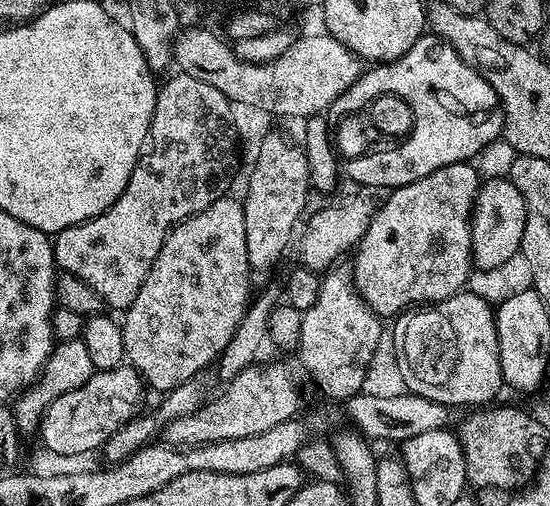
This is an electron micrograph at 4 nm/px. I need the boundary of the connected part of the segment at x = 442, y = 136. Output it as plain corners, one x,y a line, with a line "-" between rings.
424,34
419,37
419,41
412,46
404,56
398,56
396,60
380,63
378,66
371,66
364,71
345,94
341,94
335,99
334,104
337,110
350,110
357,107
357,102
371,100
375,92
403,92
406,100
411,100
413,115
419,116
419,125
413,126
413,139
405,142
403,156
399,160
371,160
367,168
354,168
350,163
346,165
345,176
355,184
368,184
371,188
387,188
394,190
405,186
409,182
417,182
417,178
425,178
425,174
433,174
433,170
441,170
441,166
450,164
462,164
470,161
482,148
500,139
503,135
503,108
499,105
497,94
489,82
477,70
473,70
453,50
453,46
448,40
443,40
434,34

